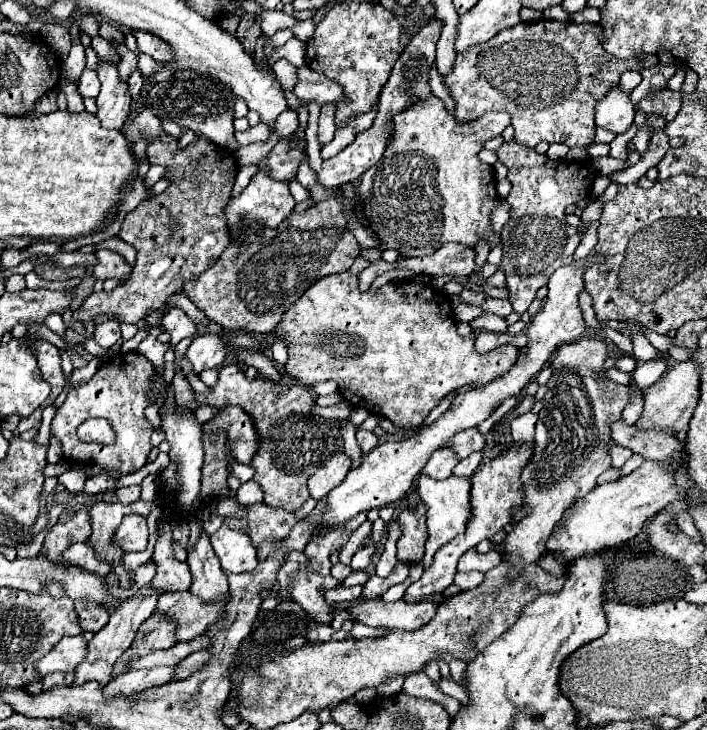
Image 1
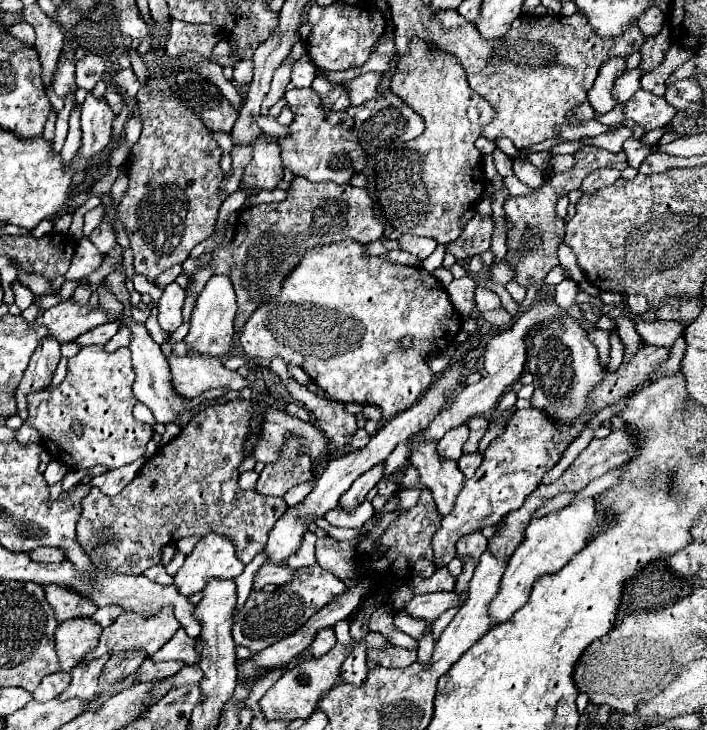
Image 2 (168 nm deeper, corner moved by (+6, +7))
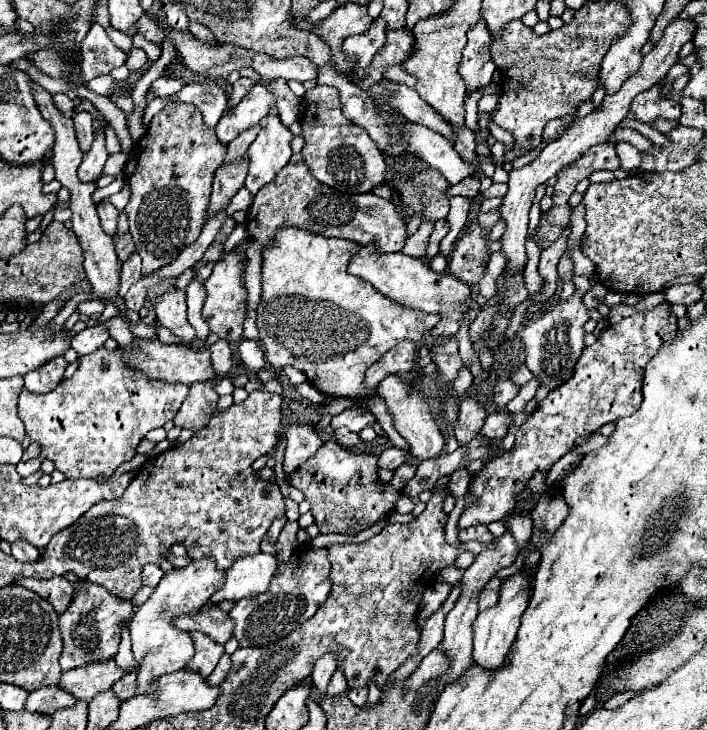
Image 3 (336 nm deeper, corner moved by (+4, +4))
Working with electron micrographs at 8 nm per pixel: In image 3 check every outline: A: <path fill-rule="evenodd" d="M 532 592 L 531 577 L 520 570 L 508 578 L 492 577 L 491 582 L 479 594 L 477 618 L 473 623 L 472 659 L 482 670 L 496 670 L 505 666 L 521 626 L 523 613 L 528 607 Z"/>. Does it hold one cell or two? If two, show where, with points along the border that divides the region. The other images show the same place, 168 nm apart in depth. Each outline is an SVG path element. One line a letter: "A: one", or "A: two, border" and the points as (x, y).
A: two, border (504, 580), (499, 589), (498, 600), (493, 606), (480, 612)

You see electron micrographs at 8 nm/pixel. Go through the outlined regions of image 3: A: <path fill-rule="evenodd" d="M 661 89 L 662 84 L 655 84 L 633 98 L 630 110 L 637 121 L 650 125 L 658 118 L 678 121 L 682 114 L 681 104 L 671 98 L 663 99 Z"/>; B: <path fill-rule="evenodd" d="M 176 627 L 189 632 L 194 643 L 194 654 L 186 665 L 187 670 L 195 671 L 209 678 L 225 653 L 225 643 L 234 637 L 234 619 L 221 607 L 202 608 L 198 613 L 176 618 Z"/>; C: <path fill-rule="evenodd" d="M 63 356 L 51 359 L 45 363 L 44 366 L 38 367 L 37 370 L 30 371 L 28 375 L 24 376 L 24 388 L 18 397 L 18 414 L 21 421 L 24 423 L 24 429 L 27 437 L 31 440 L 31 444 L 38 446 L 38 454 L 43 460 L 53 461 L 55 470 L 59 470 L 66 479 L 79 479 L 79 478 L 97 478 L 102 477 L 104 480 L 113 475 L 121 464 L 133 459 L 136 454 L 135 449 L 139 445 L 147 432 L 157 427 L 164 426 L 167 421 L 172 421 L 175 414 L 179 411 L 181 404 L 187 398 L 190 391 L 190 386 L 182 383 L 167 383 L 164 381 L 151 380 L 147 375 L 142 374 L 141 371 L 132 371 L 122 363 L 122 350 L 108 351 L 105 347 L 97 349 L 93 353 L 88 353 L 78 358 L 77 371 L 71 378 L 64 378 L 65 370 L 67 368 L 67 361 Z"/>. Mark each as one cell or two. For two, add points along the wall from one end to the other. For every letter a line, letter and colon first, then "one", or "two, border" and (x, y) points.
A: one
B: two, border (189, 633), (200, 630), (222, 645)
C: two, border (63, 377), (51, 390), (44, 393), (35, 393), (24, 388)

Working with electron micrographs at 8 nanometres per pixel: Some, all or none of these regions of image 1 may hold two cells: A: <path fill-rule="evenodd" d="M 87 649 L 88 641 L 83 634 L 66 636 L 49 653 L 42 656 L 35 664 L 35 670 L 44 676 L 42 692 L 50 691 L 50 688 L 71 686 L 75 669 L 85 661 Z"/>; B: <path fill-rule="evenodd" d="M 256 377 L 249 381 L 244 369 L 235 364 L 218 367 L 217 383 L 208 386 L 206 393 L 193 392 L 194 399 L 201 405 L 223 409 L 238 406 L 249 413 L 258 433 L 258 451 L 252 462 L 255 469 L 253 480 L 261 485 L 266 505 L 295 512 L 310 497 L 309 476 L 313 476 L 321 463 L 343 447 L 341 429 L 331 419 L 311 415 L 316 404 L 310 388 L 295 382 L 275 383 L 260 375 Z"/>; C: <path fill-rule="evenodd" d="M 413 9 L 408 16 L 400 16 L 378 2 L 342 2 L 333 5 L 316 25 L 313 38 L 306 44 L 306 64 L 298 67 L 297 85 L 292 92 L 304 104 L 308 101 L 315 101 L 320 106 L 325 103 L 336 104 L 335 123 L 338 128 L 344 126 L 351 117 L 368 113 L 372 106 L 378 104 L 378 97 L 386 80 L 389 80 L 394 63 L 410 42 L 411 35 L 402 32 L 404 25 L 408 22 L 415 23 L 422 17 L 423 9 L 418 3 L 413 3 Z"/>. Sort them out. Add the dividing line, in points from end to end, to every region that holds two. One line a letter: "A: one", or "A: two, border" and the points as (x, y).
A: two, border (74, 672), (56, 671), (44, 676)
B: one
C: two, border (305, 65), (328, 76), (342, 88), (343, 98), (336, 104)

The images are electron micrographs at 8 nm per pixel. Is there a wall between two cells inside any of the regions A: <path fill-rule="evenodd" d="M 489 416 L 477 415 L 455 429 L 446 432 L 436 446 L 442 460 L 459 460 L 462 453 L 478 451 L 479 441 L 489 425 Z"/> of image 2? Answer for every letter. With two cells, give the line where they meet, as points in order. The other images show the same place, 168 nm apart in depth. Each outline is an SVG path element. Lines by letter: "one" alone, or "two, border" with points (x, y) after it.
A: two, border (466, 423), (469, 433), (462, 445), (462, 452)

